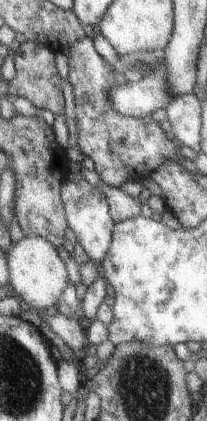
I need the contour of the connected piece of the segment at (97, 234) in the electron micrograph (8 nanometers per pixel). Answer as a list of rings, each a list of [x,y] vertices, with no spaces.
[[[80,180],[78,183],[65,181],[61,186],[61,199],[64,205],[65,217],[68,228],[73,231],[77,239],[76,243],[81,245],[85,253],[92,261],[101,261],[109,249],[112,231],[116,224],[111,219],[107,197],[103,189],[89,185],[87,180]]]

